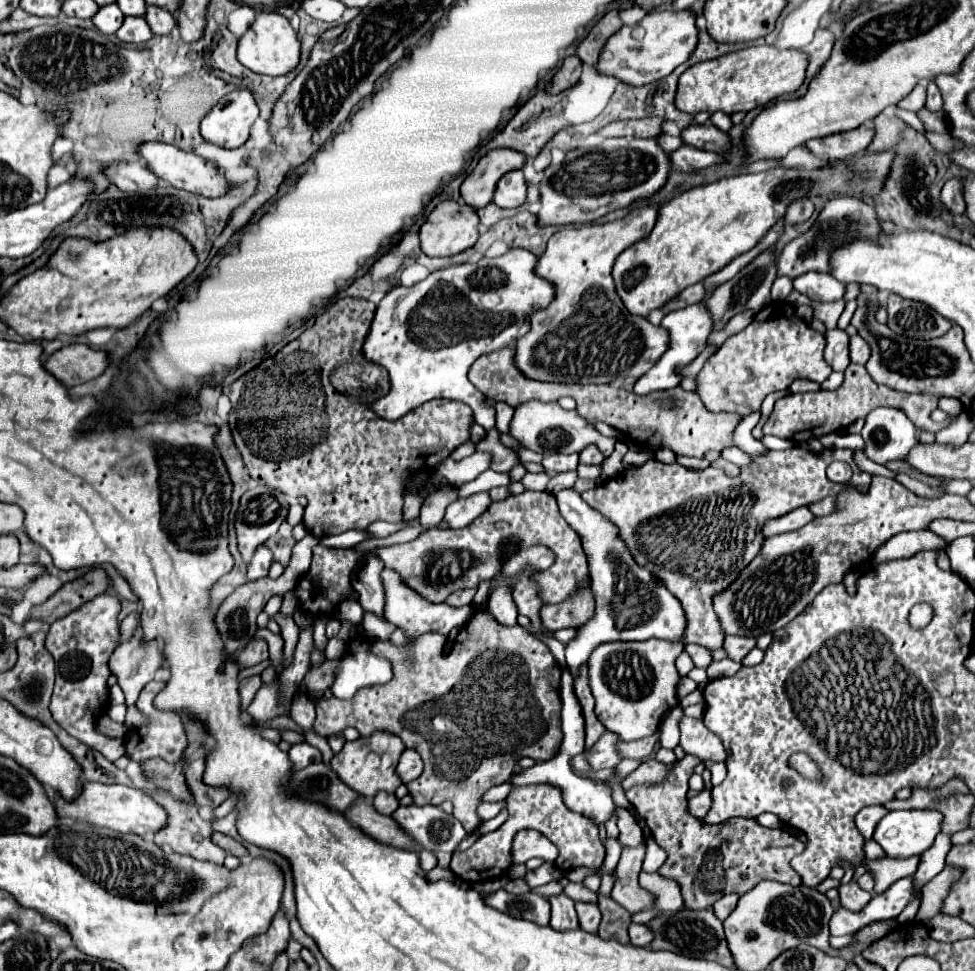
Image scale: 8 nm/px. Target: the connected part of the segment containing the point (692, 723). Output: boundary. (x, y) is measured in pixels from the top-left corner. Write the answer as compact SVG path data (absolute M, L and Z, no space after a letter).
M681 719L681 747L685 753L695 755L701 761L725 761L725 749L721 741L703 725L701 719Z

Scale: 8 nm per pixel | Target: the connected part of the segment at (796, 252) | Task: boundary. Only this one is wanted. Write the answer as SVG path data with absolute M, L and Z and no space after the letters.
M833 197L823 205L811 229L801 233L783 247L777 261L777 275L787 275L793 279L807 271L831 273L831 255L839 247L845 247L847 243L853 243L857 239L879 243L879 235L881 235L881 223L875 207L851 197Z

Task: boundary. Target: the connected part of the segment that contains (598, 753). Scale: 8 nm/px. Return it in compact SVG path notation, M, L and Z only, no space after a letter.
M605 731L605 735L599 739L599 743L595 743L595 747L591 749L591 753L587 753L587 761L591 761L591 767L597 769L605 769L605 767L617 767L621 763L621 755L619 755L619 745L621 737L615 735L613 731Z

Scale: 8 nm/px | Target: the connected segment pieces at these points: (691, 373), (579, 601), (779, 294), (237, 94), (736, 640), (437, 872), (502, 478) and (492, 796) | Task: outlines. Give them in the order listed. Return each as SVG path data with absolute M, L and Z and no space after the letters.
M707 345L707 347L705 347L705 351L703 351L697 359L693 359L687 367L679 367L679 369L677 369L677 373L679 373L681 377L695 377L695 375L701 371L703 363L705 363L713 353L717 353L717 347L715 347L715 345Z
M591 583L579 591L577 597L567 599L563 605L543 605L539 611L541 625L549 631L557 631L563 627L579 627L583 625L593 611L593 593L591 593Z
M777 277L775 283L773 283L773 289L771 289L773 301L783 301L783 299L791 293L791 289L793 289L791 279L787 279L787 277Z
M249 89L227 93L201 121L201 135L225 149L237 149L249 139L251 125L259 117L259 107Z
M727 635L723 649L727 651L727 657L733 661L741 661L751 649L755 647L755 639L753 637L739 637L739 635Z
M433 867L431 871L427 871L427 879L429 881L441 881L441 879L447 879L447 881L453 881L455 875L449 871L449 869L443 869L443 867Z
M487 469L487 471L483 471L477 479L473 479L473 481L469 481L469 483L463 483L461 487L459 487L459 497L469 497L469 495L473 495L473 493L481 493L481 491L489 491L489 489L493 489L493 487L497 487L497 485L509 485L511 483L511 475L509 473L495 473L495 471L491 471L491 469Z
M503 783L503 785L499 785L499 787L493 787L491 791L489 791L489 801L487 803L499 803L499 801L503 801L505 797L507 797L507 791L511 789L511 785L509 783Z

